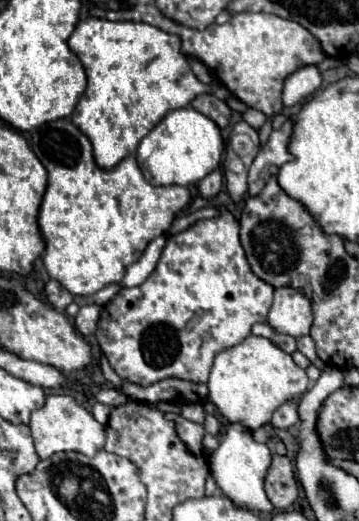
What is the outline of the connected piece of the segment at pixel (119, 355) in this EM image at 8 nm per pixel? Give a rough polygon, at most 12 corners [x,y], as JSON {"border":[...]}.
{"border":[[225,207],[101,309],[111,369],[207,383],[267,319]]}

